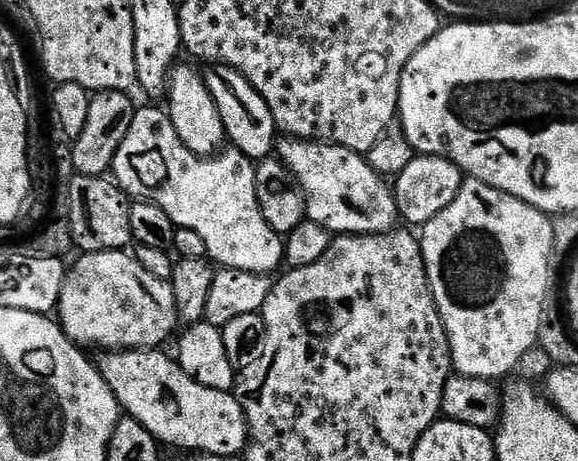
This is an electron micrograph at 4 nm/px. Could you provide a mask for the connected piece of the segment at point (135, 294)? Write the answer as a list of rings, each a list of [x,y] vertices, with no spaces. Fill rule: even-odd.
[[[106,250],[105,252],[97,252],[96,254],[83,254],[75,262],[75,267],[72,265],[67,271],[67,279],[63,281],[61,288],[61,296],[57,307],[57,318],[61,323],[63,331],[67,337],[76,344],[84,344],[83,342],[97,342],[103,346],[101,348],[124,348],[127,350],[139,350],[142,348],[159,348],[164,344],[163,341],[170,336],[171,333],[176,333],[175,325],[180,325],[181,319],[177,308],[175,307],[175,297],[173,296],[173,288],[170,281],[166,277],[158,278],[151,270],[146,270],[141,263],[135,258],[130,258],[127,252],[123,250]]]

